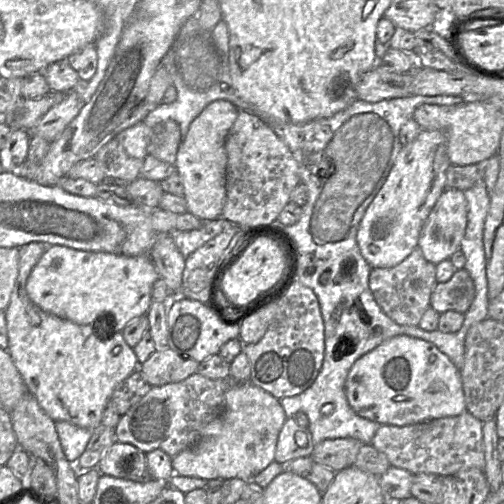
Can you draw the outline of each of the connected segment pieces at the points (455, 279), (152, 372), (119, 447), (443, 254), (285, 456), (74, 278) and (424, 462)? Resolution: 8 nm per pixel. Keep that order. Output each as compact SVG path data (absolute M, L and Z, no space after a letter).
M458 269L449 281L436 285L430 297L430 305L440 314L451 310L465 314L475 294L475 285L468 271Z
M171 348L155 351L144 363L139 364L138 369L142 372L145 380L153 386L163 386L169 383L183 381L194 373L197 373L199 362L183 357Z
M116 441L102 456L97 469L100 474L145 483L152 480L146 454L137 447Z
M445 189L421 229L417 247L427 261L437 265L460 250L466 227L467 201L464 192Z
M293 417L287 418L278 436L275 461L286 465L294 459L310 456L314 446L308 427L298 425Z
M53 245L47 246L32 269L26 282L26 292L34 304L49 314L78 325L92 325L94 329L96 329L96 323L101 321L104 327L115 332L122 332L123 328L134 318L147 314L152 304L153 285L159 278L149 254L123 256Z
M466 410L458 416L412 425L381 425L371 445L384 453L392 466L412 474L426 473L446 477L461 469L478 468L484 471L483 423Z

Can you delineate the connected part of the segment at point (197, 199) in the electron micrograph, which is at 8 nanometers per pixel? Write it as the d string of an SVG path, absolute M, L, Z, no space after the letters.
M216 100L208 104L193 120L176 156L176 172L184 185L187 212L202 221L221 217L226 200L227 153L225 141L236 121L239 109L229 101Z

